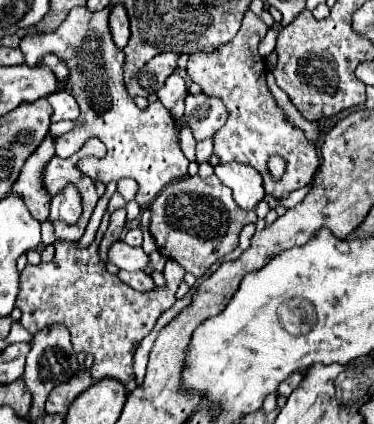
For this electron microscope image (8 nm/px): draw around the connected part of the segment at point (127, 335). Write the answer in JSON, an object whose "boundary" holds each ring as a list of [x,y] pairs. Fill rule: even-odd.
{"boundary":[[[109,216],[101,220],[95,242],[87,250],[75,250],[71,242],[55,242],[55,260],[45,264],[31,266],[27,264],[21,272],[19,282],[19,298],[17,308],[23,312],[21,324],[37,334],[43,326],[65,324],[71,332],[71,342],[77,352],[85,352],[93,356],[91,376],[93,380],[101,380],[105,376],[117,378],[123,384],[129,384],[133,378],[133,354],[141,340],[153,330],[161,312],[175,304],[175,292],[185,276],[185,270],[175,262],[167,260],[165,264],[165,280],[167,288],[157,288],[151,292],[135,292],[127,284],[123,284],[117,276],[105,270],[105,264],[99,262],[97,246],[107,230]]]}

